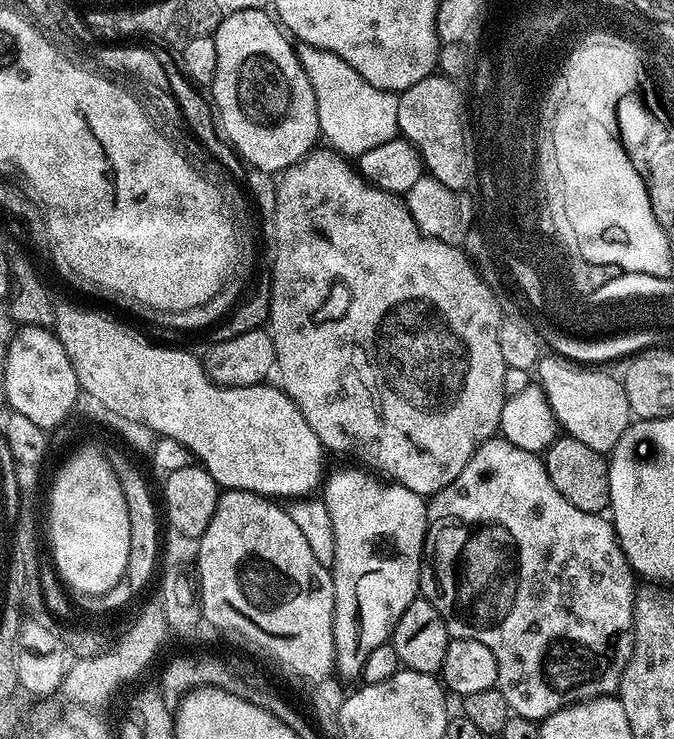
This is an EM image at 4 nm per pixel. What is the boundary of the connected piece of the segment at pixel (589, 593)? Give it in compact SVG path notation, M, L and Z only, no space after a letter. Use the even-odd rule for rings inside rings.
M493 438L482 442L478 450L466 462L462 474L450 482L442 491L427 501L428 529L424 539L424 557L420 563L419 595L442 614L448 627L448 635L454 640L477 640L482 646L490 646L490 654L498 662L498 678L496 687L506 698L509 709L515 715L525 716L537 722L543 722L559 708L570 704L578 704L581 700L596 700L600 696L612 696L620 687L619 675L608 676L608 660L604 655L612 644L612 639L619 632L627 633L632 626L632 602L638 587L637 577L628 565L628 559L620 548L616 538L616 530L611 519L603 515L578 510L574 502L570 502L558 490L554 490L554 482L550 482L550 474L546 470L543 459L530 450L522 450L522 446L514 446L514 442L503 438ZM516 580L520 580L520 594L516 602Z

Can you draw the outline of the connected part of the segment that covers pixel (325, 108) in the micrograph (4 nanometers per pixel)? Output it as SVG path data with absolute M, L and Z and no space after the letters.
M297 43L296 56L310 78L314 98L318 106L318 122L323 139L345 158L358 158L382 142L397 139L399 95L378 86L370 86L362 74L358 74L338 54Z

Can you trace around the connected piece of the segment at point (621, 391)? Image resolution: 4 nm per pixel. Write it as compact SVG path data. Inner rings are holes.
M548 354L536 365L534 372L536 376L537 374L540 375L539 387L543 388L548 398L548 404L551 405L552 412L556 415L559 427L567 435L578 438L578 442L590 446L590 450L608 454L622 438L622 434L633 419L633 415L630 406L626 402L626 390L623 383L617 377L615 380L614 377L607 376L604 372L591 372L588 368L591 367L577 366L575 363L569 362L556 354Z

